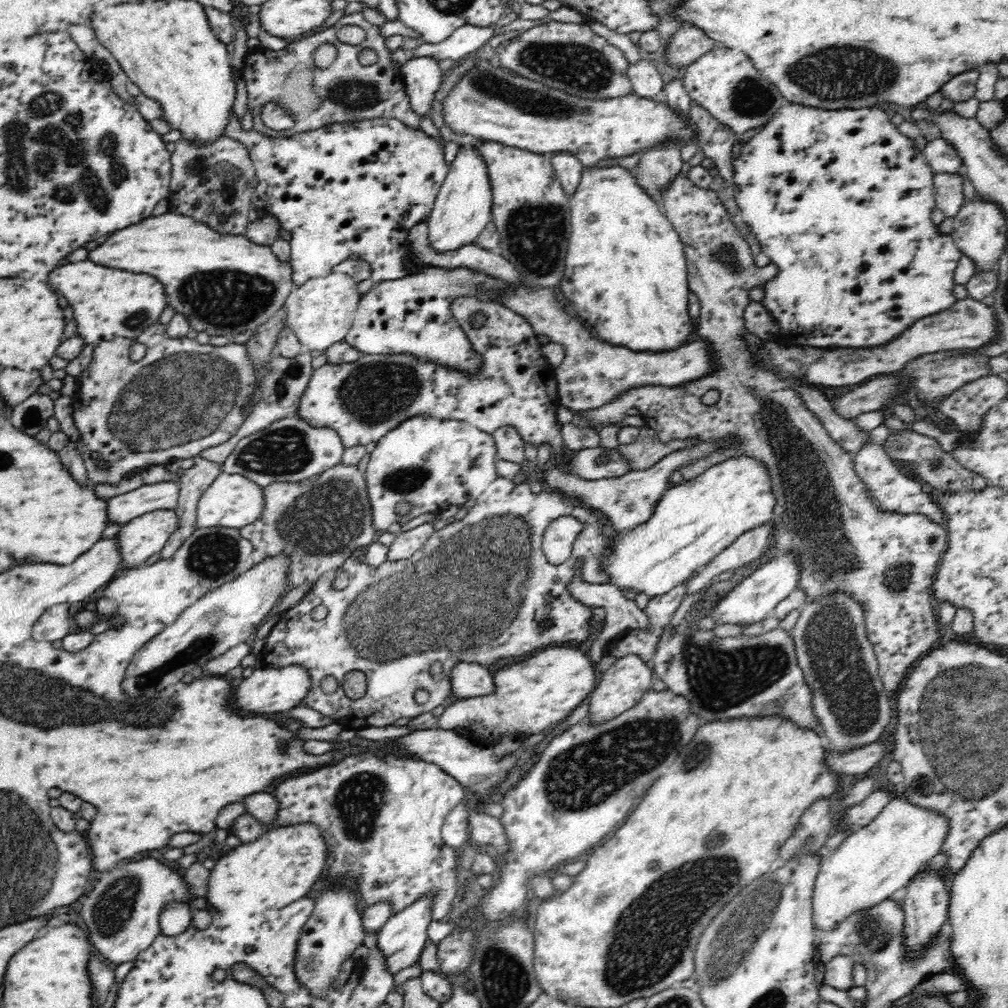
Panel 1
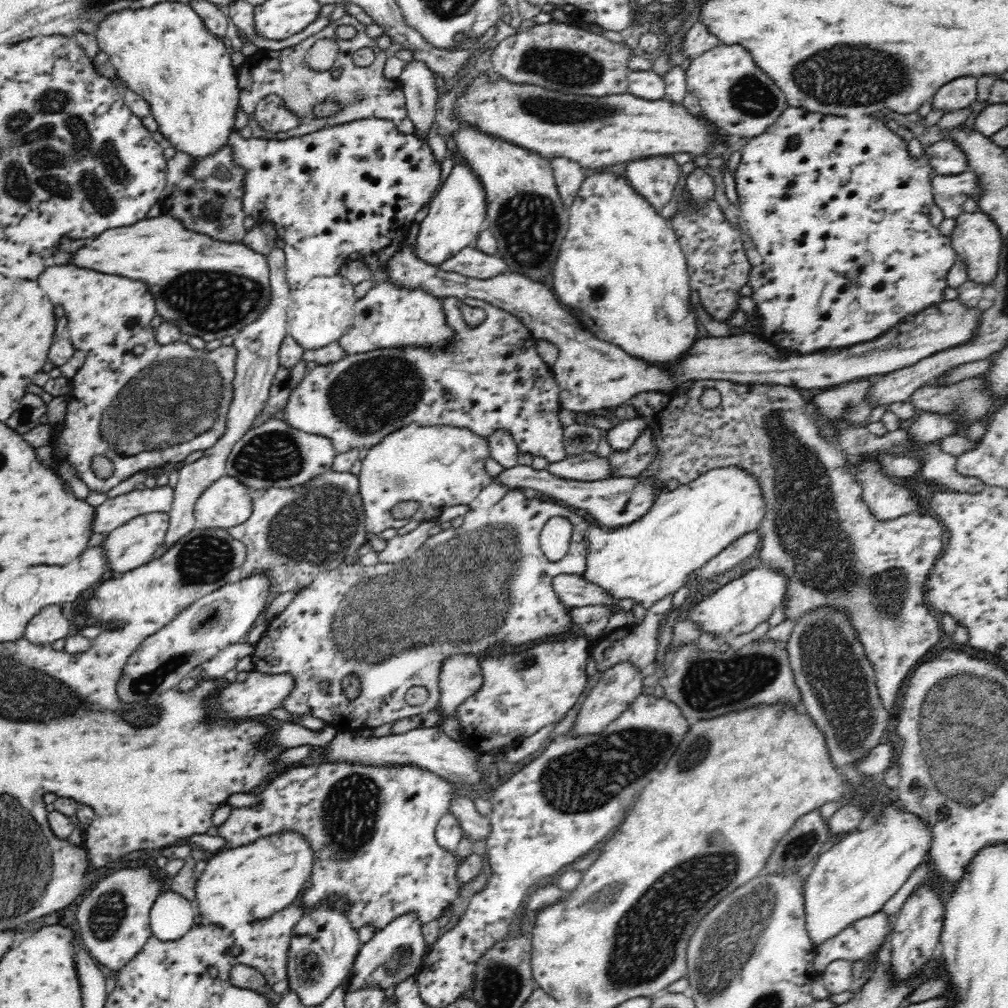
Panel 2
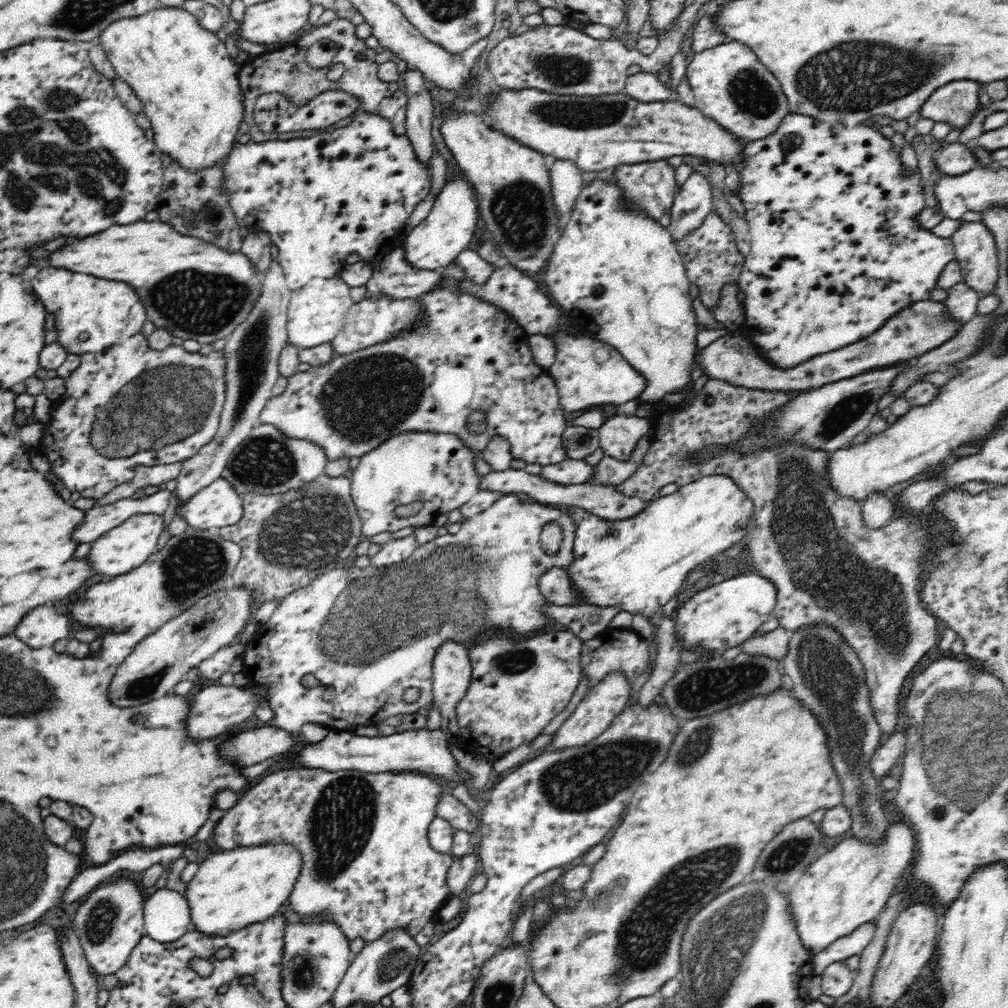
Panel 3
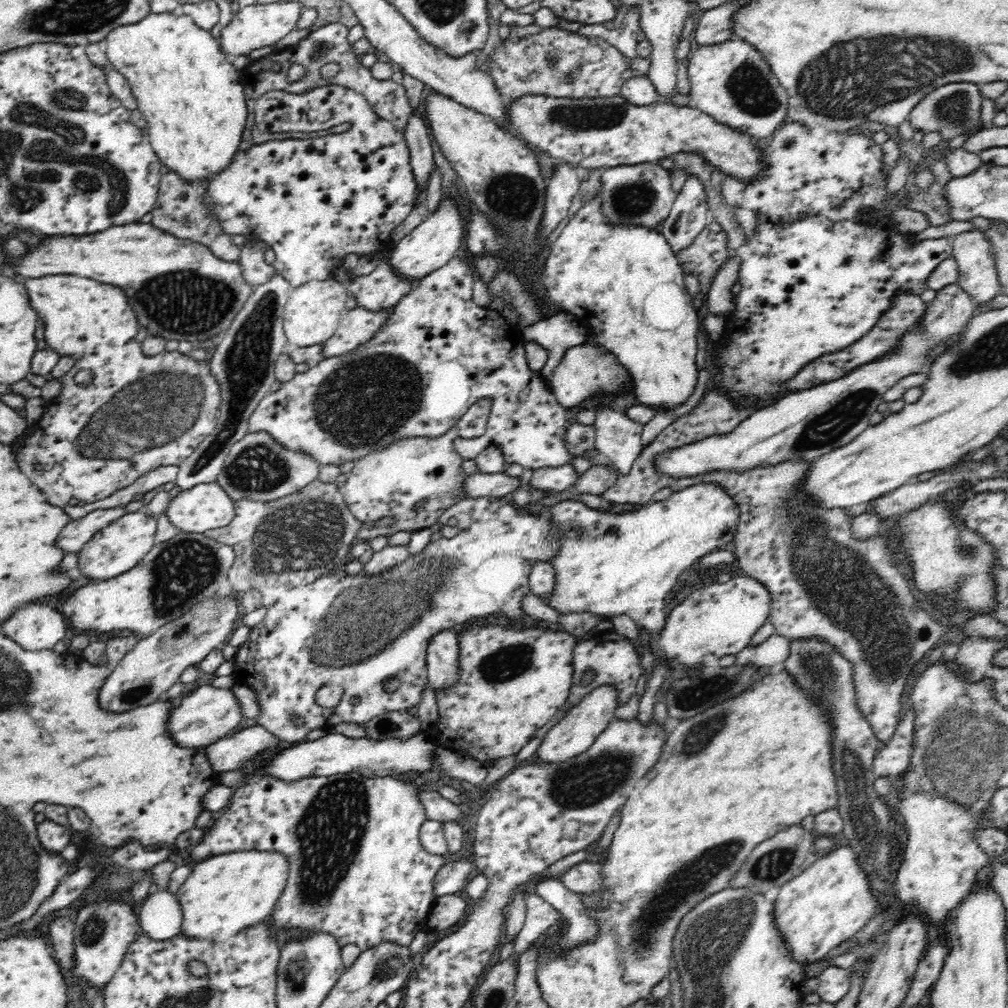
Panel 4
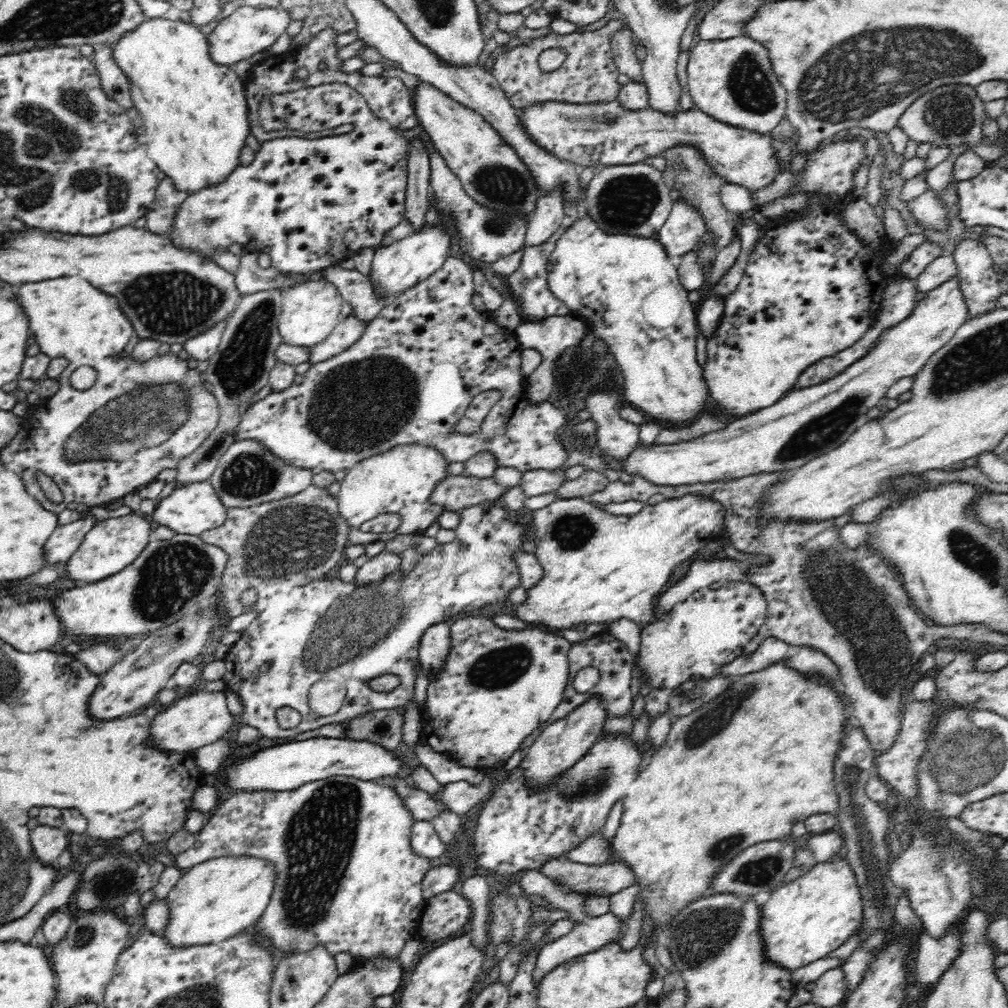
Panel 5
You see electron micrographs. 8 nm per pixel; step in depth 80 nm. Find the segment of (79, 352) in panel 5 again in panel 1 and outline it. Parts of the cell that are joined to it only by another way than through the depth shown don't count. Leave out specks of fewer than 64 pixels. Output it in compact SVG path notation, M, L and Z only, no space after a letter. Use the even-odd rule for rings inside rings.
M93 262L64 263L50 272L46 280L54 286L54 292L62 294L73 310L69 334L76 334L84 344L96 344L112 338L134 338L148 326L157 322L160 312L168 302L164 298L162 284L148 274L132 274L124 270L106 268Z

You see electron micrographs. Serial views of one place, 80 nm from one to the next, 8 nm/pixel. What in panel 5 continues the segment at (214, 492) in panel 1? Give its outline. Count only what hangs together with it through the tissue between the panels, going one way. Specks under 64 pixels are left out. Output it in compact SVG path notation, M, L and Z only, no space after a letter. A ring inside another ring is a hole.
M210 481L190 482L174 489L168 496L156 501L156 506L149 517L154 527L166 526L176 534L199 536L206 530L222 526L226 520L226 507L216 497Z

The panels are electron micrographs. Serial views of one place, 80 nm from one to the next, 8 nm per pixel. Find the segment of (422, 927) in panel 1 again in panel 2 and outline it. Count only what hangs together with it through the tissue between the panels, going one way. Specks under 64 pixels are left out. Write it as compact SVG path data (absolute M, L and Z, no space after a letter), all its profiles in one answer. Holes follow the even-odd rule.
M408 913L389 922L388 926L361 945L344 983L344 998L360 989L382 989L385 992L390 986L396 988L407 978L414 977L426 952L425 949L428 948L420 929L416 913Z

